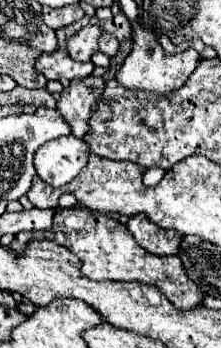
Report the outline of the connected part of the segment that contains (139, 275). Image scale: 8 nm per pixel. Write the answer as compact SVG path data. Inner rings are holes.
M86 207L56 211L56 243L70 249L82 263L82 273L94 281L138 281L158 287L178 309L192 309L202 303L202 291L186 279L180 257L154 257L142 249L128 227L108 213L94 213Z

